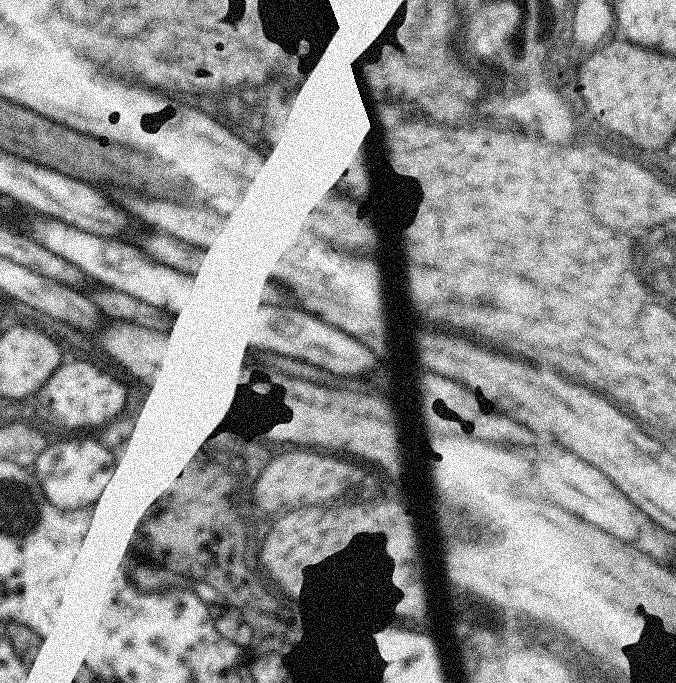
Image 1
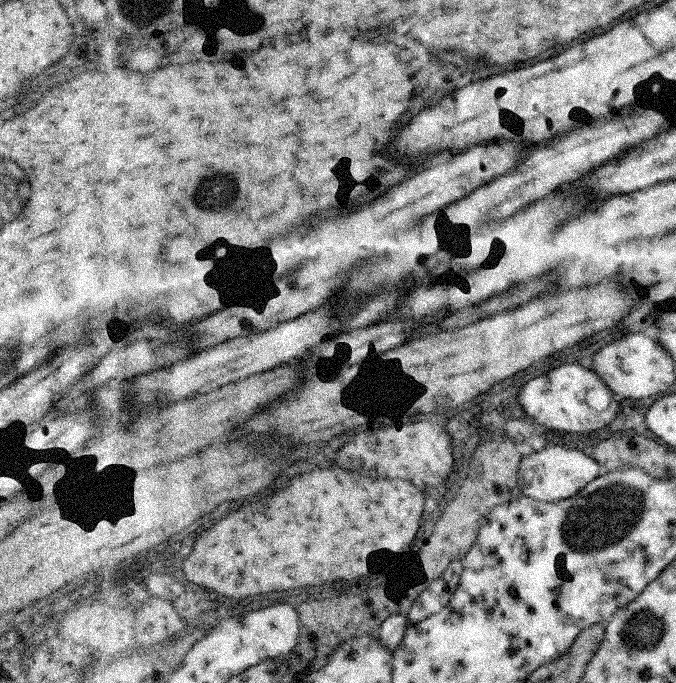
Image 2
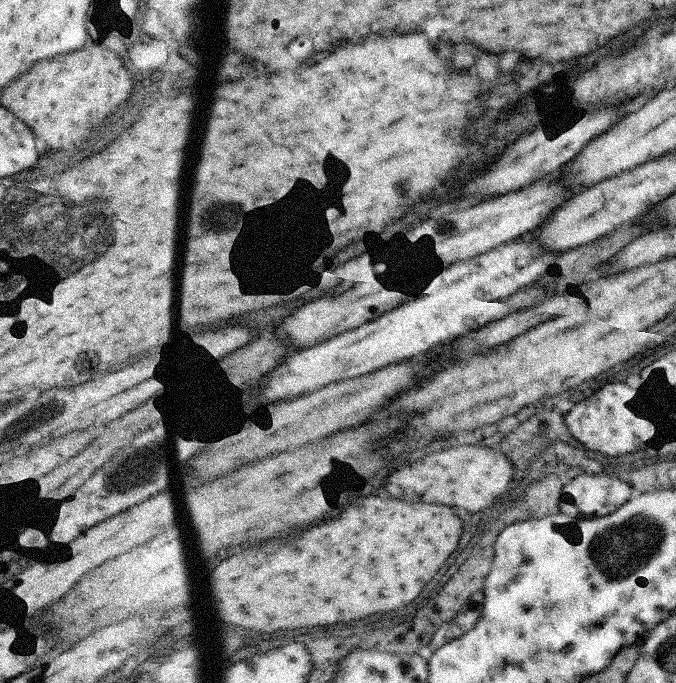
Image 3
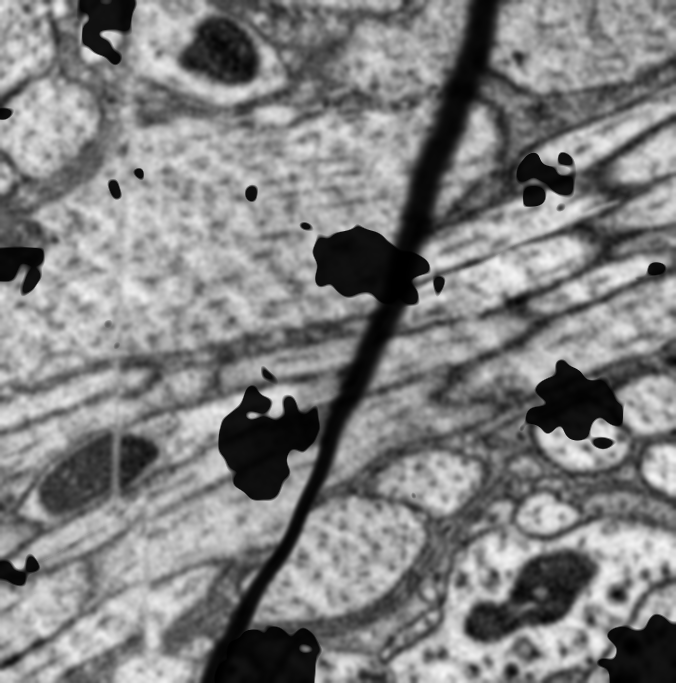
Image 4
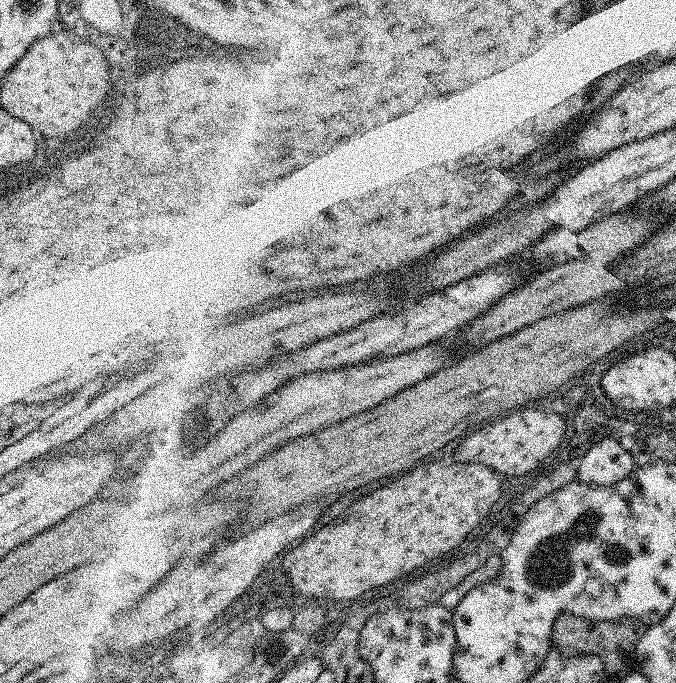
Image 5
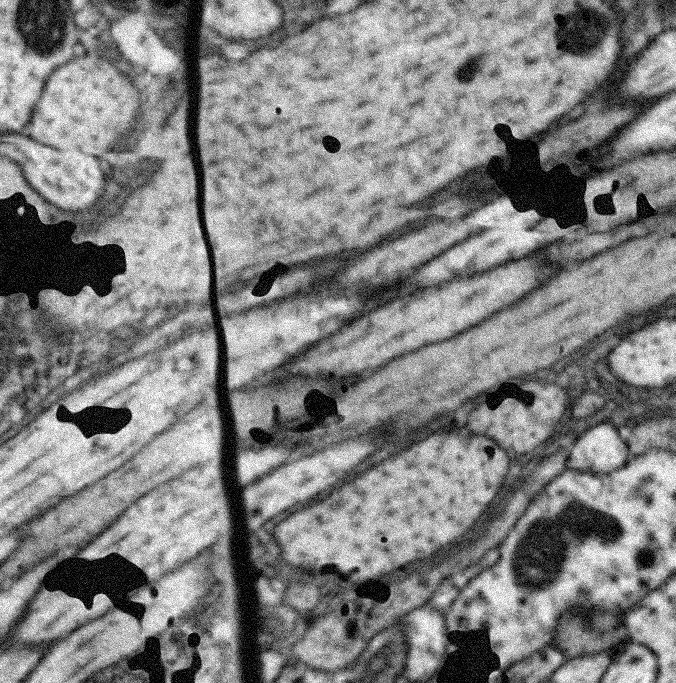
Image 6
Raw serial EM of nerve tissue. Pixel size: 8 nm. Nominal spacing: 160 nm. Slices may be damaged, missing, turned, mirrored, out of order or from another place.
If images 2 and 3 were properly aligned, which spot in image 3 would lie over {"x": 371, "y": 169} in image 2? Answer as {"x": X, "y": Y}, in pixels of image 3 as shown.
{"x": 381, "y": 188}

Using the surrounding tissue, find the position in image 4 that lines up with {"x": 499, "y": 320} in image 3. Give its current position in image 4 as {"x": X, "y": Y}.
{"x": 452, "y": 323}

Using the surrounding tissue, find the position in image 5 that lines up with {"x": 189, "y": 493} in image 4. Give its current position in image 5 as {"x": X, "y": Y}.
{"x": 230, "y": 478}

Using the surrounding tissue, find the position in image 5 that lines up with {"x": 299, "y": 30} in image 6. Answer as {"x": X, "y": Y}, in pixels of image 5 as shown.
{"x": 329, "y": 20}

